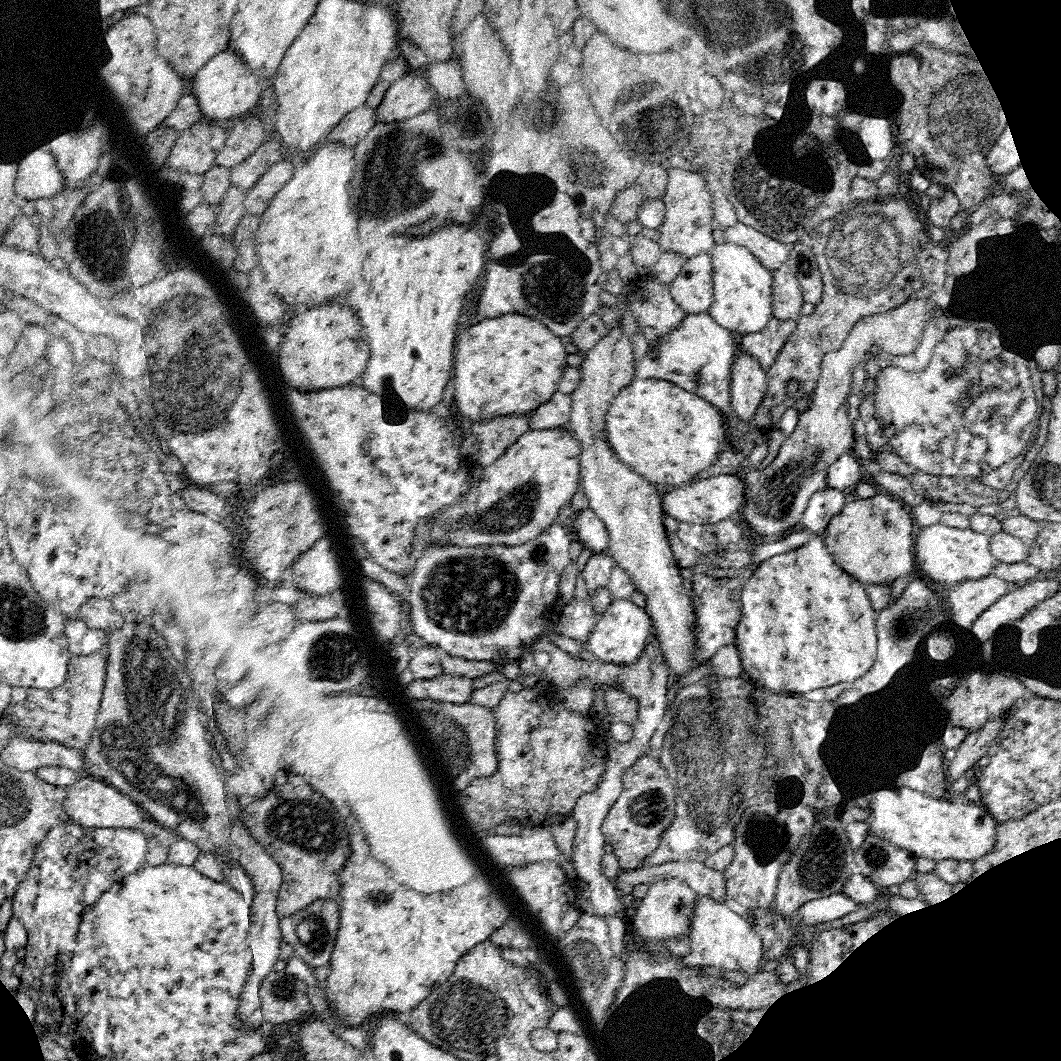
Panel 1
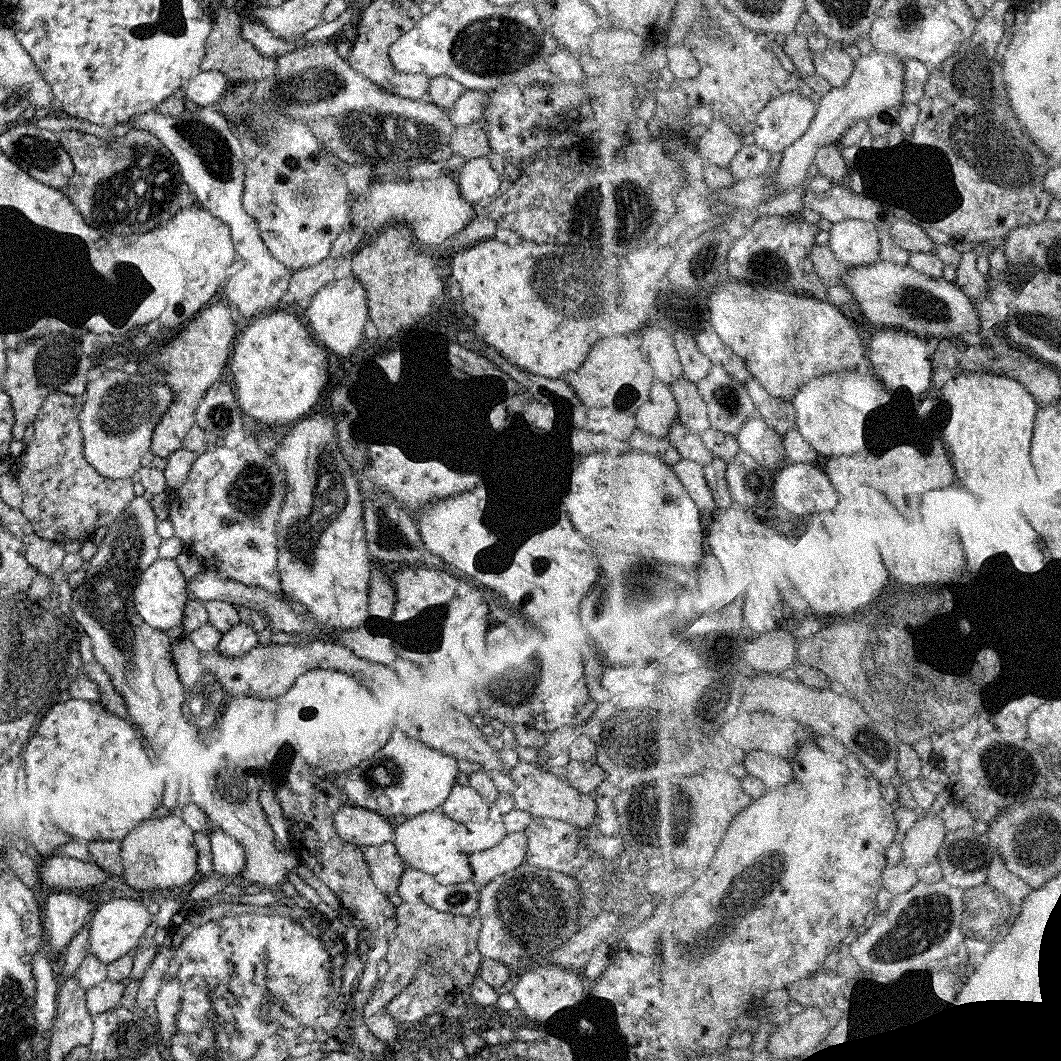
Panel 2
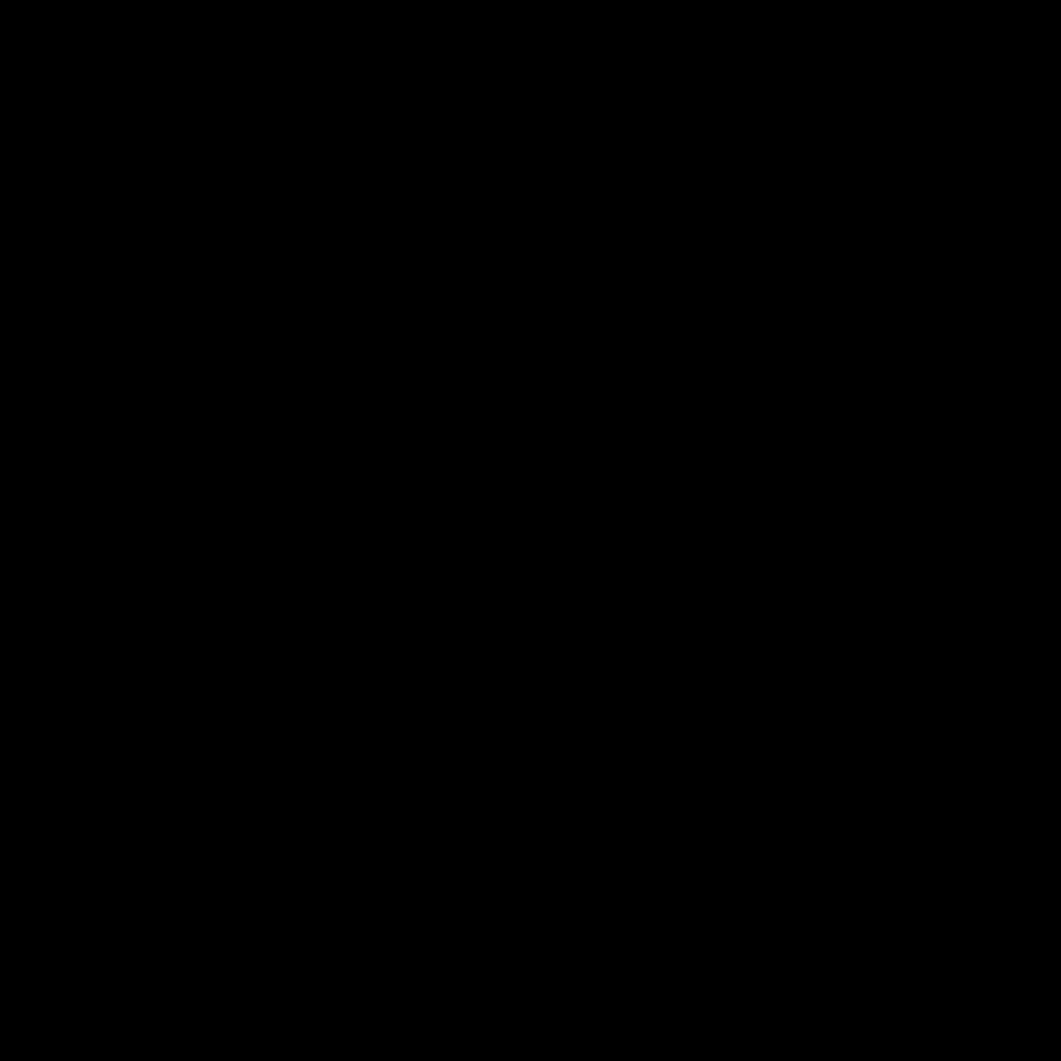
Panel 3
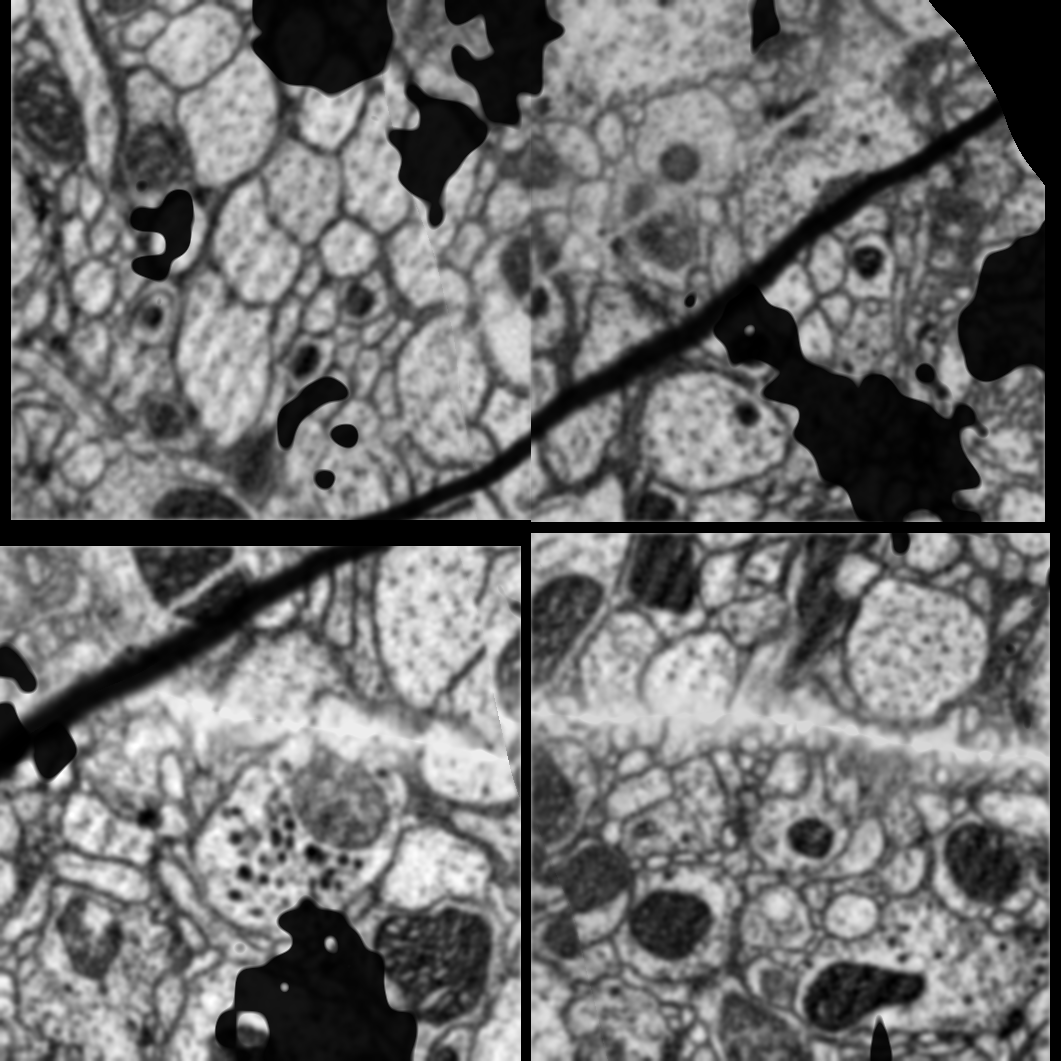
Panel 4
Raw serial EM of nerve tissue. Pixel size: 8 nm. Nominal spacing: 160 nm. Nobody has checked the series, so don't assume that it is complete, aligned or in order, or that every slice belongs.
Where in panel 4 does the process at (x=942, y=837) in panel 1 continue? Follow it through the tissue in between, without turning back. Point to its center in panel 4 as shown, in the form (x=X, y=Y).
(x=1026, y=815)

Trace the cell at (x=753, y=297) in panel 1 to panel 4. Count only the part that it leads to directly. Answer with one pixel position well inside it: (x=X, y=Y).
(x=783, y=289)

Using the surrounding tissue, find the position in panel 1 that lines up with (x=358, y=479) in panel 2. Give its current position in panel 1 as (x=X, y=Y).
(x=395, y=508)

